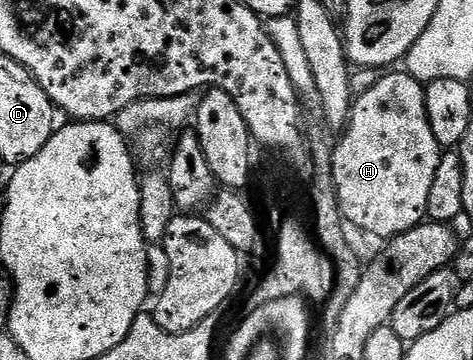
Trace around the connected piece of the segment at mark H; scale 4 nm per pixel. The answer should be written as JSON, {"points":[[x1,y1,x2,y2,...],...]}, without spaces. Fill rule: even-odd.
{"points":[[406,71,390,73,354,98,351,116,341,133,343,138,334,142,332,155,336,197,344,222,382,239,396,237,424,224,429,187,433,187,433,175,437,175,441,156,441,147,437,139,433,139,433,127,429,127,429,115,425,111,424,82,413,79]]}

